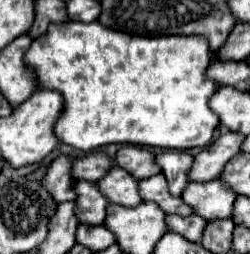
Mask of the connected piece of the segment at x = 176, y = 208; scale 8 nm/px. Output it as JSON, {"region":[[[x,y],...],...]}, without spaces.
{"region":[[[156,174],[146,180],[140,180],[140,194],[146,202],[156,202],[168,214],[182,214],[182,216],[194,214],[192,206],[186,206],[186,202],[170,194],[164,174]]]}

